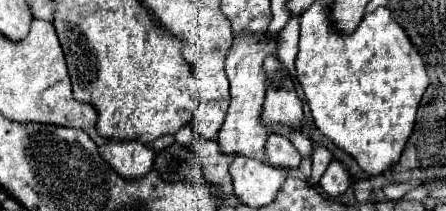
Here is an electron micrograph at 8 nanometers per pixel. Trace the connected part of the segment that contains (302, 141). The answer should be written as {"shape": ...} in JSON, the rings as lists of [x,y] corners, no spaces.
{"shape":[[[272,126],[272,130],[288,136],[288,138],[292,140],[292,144],[298,148],[298,152],[300,152],[304,158],[310,158],[310,156],[312,156],[312,142],[310,142],[306,136],[302,136],[300,132],[288,130],[288,126]]]}

